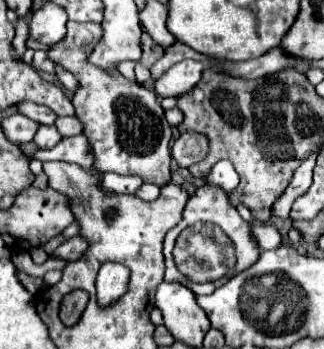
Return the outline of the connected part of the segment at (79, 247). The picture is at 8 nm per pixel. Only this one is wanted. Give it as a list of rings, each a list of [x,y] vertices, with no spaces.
[[[74,236],[74,238],[66,240],[64,244],[60,244],[52,252],[52,256],[60,258],[60,260],[76,260],[76,258],[80,258],[84,254],[84,250],[86,250],[86,242],[80,240],[80,236]]]

